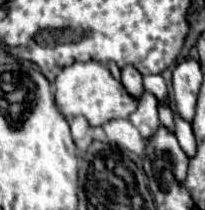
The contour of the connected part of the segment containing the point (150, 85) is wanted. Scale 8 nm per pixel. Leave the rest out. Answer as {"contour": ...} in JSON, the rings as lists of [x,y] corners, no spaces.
{"contour":[[[144,76],[144,90],[154,94],[158,100],[158,106],[170,106],[170,96],[168,96],[168,88],[162,76]]]}

